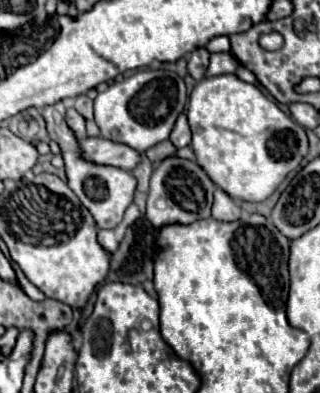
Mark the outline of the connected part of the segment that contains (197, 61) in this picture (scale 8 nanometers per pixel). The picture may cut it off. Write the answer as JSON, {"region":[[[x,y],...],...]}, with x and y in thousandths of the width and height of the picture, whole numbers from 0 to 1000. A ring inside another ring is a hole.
{"region":[[[616,122],[597,142],[591,142],[591,158],[584,158],[584,178],[591,188],[609,198],[609,204],[628,204],[647,183],[647,168],[653,168],[653,132],[641,122]]]}

